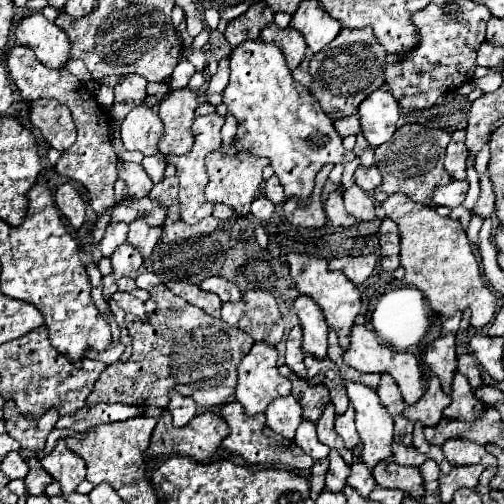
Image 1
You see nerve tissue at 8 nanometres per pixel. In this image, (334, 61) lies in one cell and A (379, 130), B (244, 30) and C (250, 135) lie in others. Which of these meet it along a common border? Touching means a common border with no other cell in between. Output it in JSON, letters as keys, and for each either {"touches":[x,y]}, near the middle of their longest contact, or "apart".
{"A":{"touches":[368,96]},"B":"apart","C":{"touches":[320,105]}}

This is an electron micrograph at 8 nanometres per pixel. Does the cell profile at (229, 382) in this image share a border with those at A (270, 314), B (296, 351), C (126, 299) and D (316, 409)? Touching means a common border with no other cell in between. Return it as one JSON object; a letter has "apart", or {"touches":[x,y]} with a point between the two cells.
{"A":{"touches":[238,328]},"B":"apart","C":{"touches":[145,314]},"D":"apart"}

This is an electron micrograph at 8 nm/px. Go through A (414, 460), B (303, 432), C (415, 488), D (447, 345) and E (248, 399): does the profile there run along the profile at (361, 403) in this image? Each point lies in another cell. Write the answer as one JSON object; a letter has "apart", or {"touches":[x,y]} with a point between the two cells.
{"A":{"touches":[392,451]},"B":"apart","C":{"touches":[382,462]},"D":"apart","E":"apart"}

